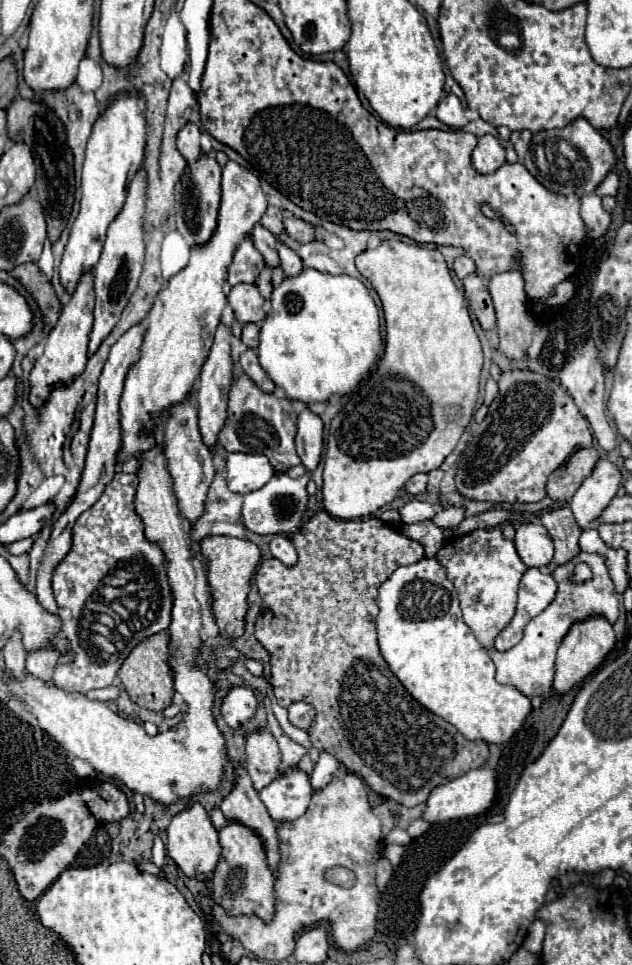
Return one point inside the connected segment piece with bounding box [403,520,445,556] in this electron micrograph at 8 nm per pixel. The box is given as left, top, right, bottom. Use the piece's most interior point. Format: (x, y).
(426, 531)

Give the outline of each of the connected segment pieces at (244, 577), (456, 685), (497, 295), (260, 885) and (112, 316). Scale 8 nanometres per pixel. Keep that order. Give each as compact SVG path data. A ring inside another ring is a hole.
M207 536L201 540L201 554L207 558L207 580L213 596L213 614L223 638L239 638L243 634L243 618L247 614L249 582L261 552L253 542L231 536Z
M423 558L409 566L399 566L379 586L379 616L377 636L379 648L391 672L399 678L405 690L423 704L429 712L453 724L467 740L485 740L489 744L507 742L525 722L531 712L531 702L513 686L503 686L495 680L495 664L481 648L471 628L463 622L457 590L447 578L445 568L435 558Z
M511 270L511 272L503 272L497 274L489 280L489 292L493 298L493 306L495 306L495 314L497 314L497 334L499 334L499 350L515 360L521 362L525 358L525 352L531 344L531 336L535 330L535 320L527 310L527 296L523 290L523 276L519 270Z
M227 822L227 826L219 832L219 844L223 852L217 870L211 878L213 900L219 906L223 906L223 910L231 916L247 914L271 922L275 914L275 892L273 892L275 878L265 862L265 848L261 838L253 830L237 822Z
M141 164L141 168L137 170L137 174L133 176L133 180L129 184L127 200L125 200L121 212L109 224L101 258L99 258L97 266L93 268L97 300L95 300L95 326L93 326L91 340L89 340L89 354L93 354L101 346L103 338L113 330L123 308L127 306L131 294L137 288L137 280L139 280L139 274L143 268L143 254L145 254L143 216L145 216L145 170Z

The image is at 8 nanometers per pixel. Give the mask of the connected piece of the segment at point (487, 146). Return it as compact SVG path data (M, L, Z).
M485 134L479 138L471 162L479 174L493 174L497 168L505 164L505 148L499 144L495 136Z

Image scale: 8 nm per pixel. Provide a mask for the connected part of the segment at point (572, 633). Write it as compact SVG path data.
M595 616L595 618L589 618L585 622L577 622L569 630L569 634L565 636L565 640L561 642L561 646L557 650L553 690L557 694L567 694L575 684L585 680L593 670L597 670L603 664L603 660L607 658L607 654L611 652L613 646L615 646L615 632L607 620Z

